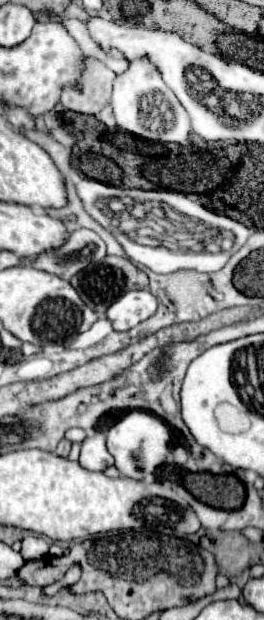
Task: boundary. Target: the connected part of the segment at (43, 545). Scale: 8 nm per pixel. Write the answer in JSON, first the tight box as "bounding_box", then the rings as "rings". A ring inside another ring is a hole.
{"bounding_box":[22,536,50,560],"rings":[[[28,536],[22,540],[22,556],[24,560],[38,560],[48,556],[50,544],[40,536]]]}

